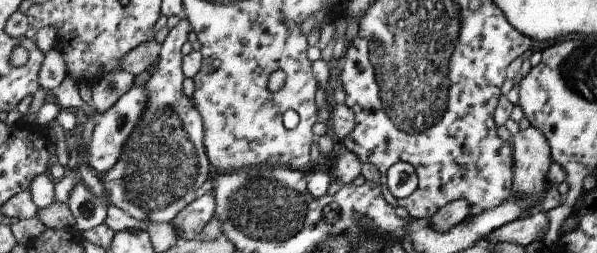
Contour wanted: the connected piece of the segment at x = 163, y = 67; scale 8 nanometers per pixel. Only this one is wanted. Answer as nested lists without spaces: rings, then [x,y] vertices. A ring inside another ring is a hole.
[[[185,17],[168,34],[156,64],[157,68],[146,83],[149,95],[148,110],[136,130],[133,131],[132,138],[129,139],[120,156],[120,162],[110,171],[98,175],[107,192],[108,202],[125,210],[127,214],[131,214],[133,218],[141,222],[146,222],[146,220],[156,223],[173,222],[176,216],[187,208],[188,204],[203,196],[209,186],[209,171],[212,166],[204,143],[204,120],[192,98],[187,98],[187,94],[183,92],[183,82],[185,82],[186,76],[183,67],[184,56],[181,54],[181,50],[189,40],[191,30],[194,30],[193,25]]]

